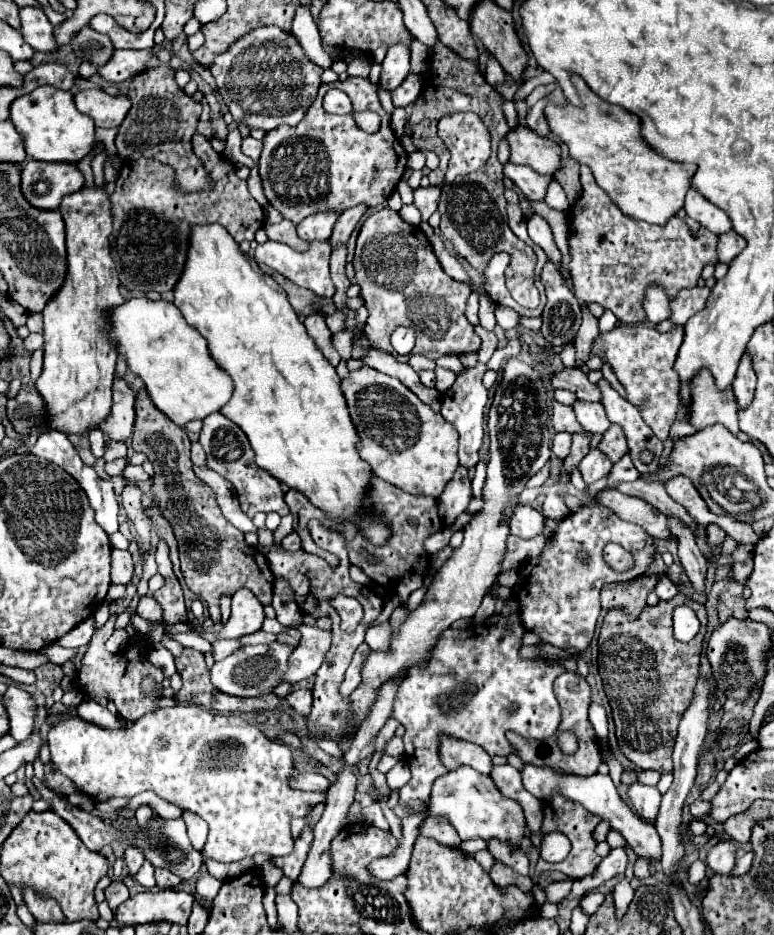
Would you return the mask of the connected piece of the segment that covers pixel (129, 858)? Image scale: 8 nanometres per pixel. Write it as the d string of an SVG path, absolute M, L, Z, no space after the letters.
M126 848L126 852L124 852L124 862L126 862L128 874L134 876L134 874L140 870L140 866L144 864L144 856L142 856L142 852L140 852L138 848Z

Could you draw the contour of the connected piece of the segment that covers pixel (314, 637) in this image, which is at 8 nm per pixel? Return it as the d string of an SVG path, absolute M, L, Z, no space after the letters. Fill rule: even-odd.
M302 624L298 630L302 638L300 646L290 654L290 666L284 678L288 684L298 684L300 680L314 676L330 648L330 632L306 624Z

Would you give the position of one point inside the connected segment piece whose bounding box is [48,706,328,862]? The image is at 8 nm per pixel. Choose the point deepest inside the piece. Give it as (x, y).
(219, 766)

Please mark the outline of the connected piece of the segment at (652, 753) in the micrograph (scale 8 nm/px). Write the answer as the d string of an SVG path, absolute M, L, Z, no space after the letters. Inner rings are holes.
M678 594L670 602L646 606L638 620L630 620L620 610L610 610L600 628L598 670L604 692L612 706L616 738L622 754L640 770L672 772L672 748L678 722L692 702L692 690L698 680L702 640L706 634L704 604ZM680 604L692 606L700 618L700 632L690 644L682 644L672 634L672 610Z

